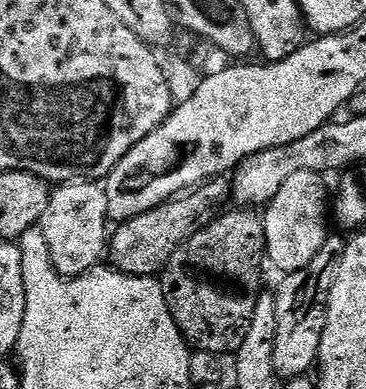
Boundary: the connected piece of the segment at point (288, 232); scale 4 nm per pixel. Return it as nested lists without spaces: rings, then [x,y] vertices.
[[[298,171],[298,175],[293,175],[292,178],[286,179],[286,183],[282,183],[282,191],[278,191],[278,195],[274,195],[272,202],[263,210],[266,257],[270,265],[272,261],[274,268],[281,269],[281,274],[287,275],[306,267],[310,259],[318,255],[318,251],[330,236],[330,230],[328,230],[330,193],[328,197],[328,189],[324,186],[324,181],[325,178],[314,171]]]

